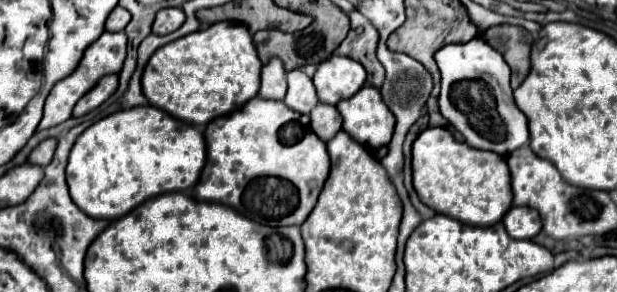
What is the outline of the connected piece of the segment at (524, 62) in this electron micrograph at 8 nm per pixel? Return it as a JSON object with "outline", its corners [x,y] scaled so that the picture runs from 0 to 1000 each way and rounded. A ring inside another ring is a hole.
{"outline":[[[804,86],[784,106],[781,127],[823,209],[830,236],[830,298],[836,305],[840,291],[846,291],[846,277],[859,250],[859,113],[833,86]]]}

